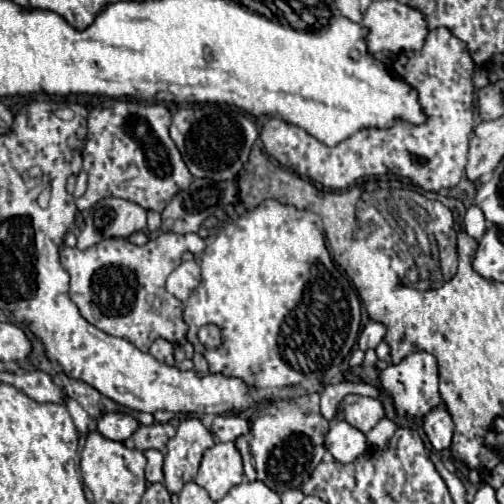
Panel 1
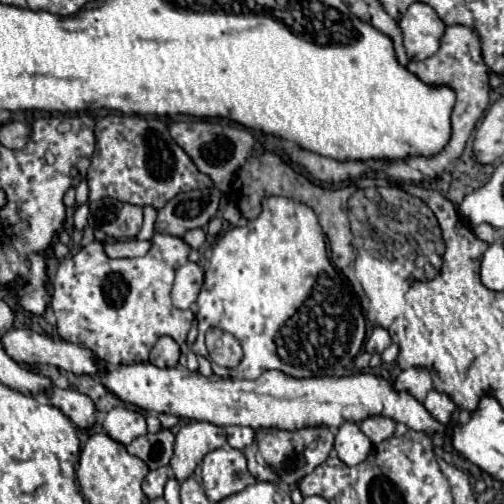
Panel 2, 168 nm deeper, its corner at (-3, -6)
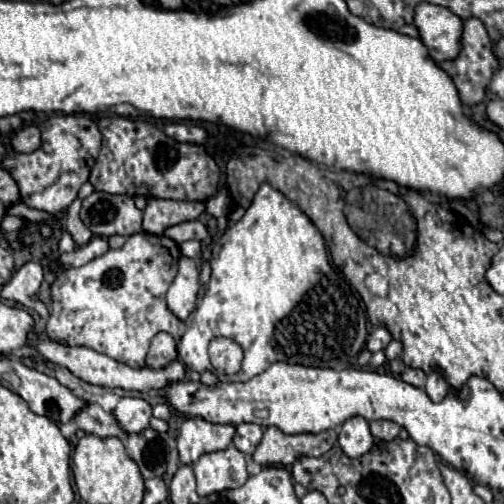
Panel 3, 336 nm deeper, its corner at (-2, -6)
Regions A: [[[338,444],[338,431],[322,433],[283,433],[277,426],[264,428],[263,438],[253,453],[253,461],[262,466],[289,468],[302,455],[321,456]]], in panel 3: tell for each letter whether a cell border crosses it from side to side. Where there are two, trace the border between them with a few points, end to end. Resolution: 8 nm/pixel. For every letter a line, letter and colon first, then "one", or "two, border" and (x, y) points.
A: one

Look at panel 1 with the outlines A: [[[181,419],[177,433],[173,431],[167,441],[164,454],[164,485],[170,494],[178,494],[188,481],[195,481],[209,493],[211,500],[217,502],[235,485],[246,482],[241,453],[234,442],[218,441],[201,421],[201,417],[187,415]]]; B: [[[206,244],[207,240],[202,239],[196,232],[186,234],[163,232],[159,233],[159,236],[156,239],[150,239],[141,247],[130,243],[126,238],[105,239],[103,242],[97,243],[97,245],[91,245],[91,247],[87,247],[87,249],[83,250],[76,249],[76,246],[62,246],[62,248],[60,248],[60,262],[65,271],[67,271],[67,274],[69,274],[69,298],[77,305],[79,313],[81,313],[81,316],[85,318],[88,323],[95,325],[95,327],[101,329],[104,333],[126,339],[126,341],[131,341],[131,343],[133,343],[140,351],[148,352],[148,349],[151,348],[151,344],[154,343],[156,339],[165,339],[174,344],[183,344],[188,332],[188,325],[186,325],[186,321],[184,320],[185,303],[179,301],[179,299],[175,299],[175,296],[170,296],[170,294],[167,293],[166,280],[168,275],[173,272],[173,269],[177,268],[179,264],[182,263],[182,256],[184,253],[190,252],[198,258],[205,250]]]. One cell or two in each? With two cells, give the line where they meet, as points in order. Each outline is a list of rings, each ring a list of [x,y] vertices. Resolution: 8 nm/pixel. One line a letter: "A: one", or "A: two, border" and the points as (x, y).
A: two, border (216, 440), (202, 454), (197, 472), (192, 480)
B: one

